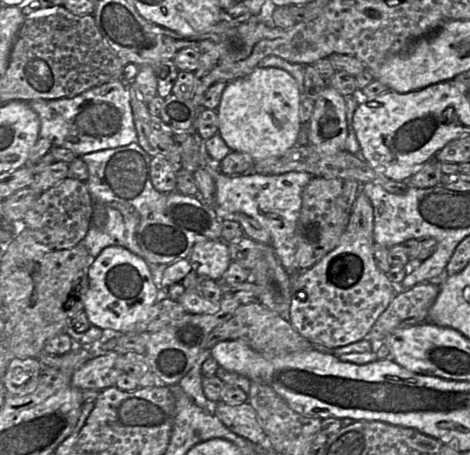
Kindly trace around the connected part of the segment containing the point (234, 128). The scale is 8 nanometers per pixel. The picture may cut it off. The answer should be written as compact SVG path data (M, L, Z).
M256 66L248 75L227 83L216 110L218 133L231 151L247 153L255 162L281 156L296 144L302 126L300 104L301 95L291 74L281 68Z

